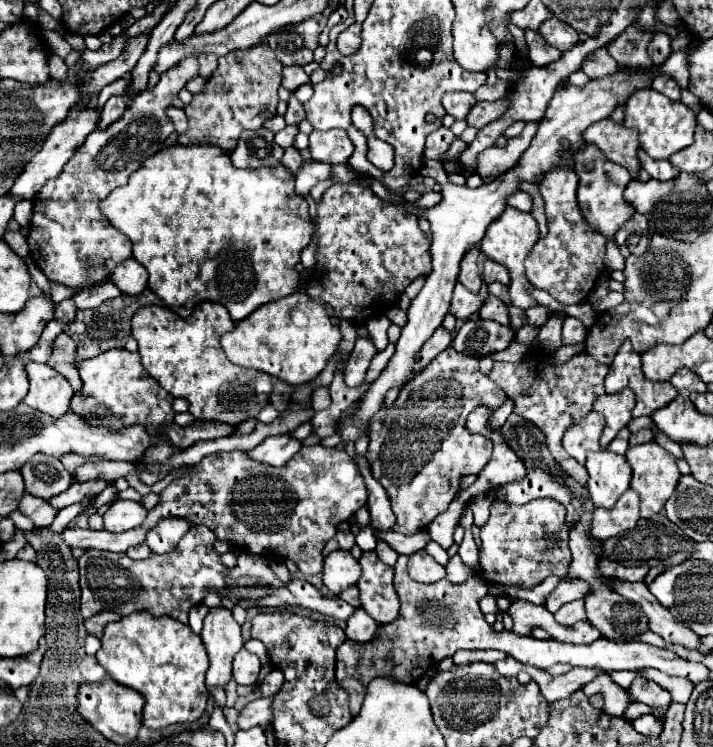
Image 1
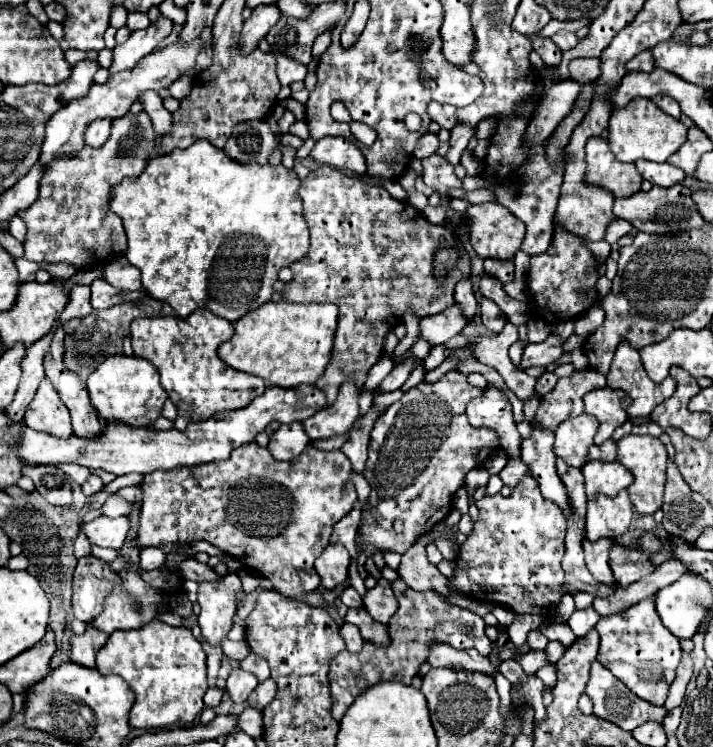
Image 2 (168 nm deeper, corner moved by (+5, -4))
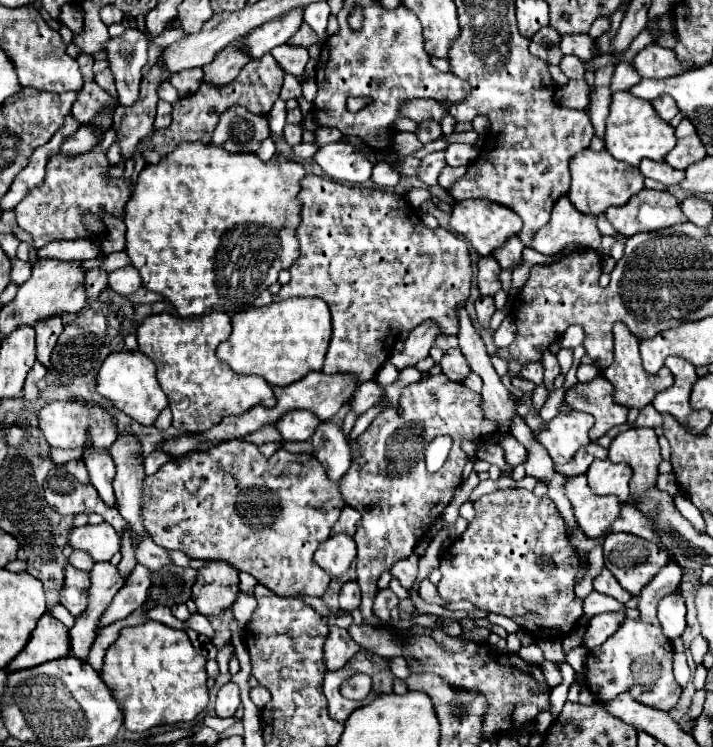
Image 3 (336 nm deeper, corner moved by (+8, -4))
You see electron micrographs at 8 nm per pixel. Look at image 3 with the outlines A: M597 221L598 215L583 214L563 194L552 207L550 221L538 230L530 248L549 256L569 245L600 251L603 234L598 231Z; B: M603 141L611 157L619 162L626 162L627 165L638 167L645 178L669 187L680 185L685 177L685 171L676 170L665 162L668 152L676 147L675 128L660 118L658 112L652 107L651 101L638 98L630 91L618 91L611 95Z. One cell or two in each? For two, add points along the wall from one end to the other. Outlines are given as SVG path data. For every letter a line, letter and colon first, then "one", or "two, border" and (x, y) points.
A: one
B: two, border (664, 161), (644, 158), (637, 166)

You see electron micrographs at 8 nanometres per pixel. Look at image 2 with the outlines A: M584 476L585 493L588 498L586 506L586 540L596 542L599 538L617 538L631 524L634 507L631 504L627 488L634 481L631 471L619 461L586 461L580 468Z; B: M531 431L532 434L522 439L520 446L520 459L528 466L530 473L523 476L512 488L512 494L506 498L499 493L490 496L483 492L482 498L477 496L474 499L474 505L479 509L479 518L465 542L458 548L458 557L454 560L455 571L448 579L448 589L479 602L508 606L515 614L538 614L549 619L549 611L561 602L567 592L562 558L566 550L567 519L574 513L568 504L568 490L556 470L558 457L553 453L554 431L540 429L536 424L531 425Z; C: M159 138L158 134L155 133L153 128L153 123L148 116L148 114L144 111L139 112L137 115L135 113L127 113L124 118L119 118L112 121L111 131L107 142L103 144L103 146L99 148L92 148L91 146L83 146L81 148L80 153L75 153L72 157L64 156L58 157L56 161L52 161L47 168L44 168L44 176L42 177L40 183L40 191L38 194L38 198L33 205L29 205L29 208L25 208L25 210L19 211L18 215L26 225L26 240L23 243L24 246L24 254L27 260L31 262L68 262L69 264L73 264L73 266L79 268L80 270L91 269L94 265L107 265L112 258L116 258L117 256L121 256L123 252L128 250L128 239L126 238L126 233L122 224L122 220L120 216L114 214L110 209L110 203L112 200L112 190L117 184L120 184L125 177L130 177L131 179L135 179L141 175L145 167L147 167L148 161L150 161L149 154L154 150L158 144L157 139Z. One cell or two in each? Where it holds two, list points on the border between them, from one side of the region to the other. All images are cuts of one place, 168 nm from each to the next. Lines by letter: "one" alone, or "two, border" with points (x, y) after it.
A: two, border (626, 489), (621, 489), (614, 496), (598, 495), (588, 499)
B: two, border (529, 474), (537, 482), (541, 494), (548, 500), (551, 500), (567, 518)
C: one

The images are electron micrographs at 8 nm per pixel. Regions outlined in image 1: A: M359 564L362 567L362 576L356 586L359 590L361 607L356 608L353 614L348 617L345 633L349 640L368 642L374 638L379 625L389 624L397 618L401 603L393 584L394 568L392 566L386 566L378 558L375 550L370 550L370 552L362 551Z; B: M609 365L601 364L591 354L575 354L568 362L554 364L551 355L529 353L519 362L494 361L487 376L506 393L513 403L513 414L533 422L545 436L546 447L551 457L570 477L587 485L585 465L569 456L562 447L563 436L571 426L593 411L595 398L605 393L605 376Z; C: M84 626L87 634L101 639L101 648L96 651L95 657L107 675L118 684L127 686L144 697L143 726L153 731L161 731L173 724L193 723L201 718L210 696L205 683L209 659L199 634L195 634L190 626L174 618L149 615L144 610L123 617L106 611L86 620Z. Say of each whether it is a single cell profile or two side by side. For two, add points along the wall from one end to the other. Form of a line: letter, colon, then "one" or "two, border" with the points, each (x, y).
A: two, border (361, 606), (370, 615), (379, 624)
B: one
C: two, border (121, 619), (110, 621), (103, 628), (101, 639)

